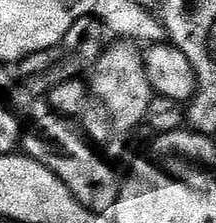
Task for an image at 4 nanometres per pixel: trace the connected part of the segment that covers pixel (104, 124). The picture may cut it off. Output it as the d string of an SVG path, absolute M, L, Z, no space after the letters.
M120 38L104 48L103 55L93 64L95 72L89 75L87 110L81 116L81 127L92 144L111 161L126 153L131 134L143 127L147 118L153 92L143 56L138 42Z

